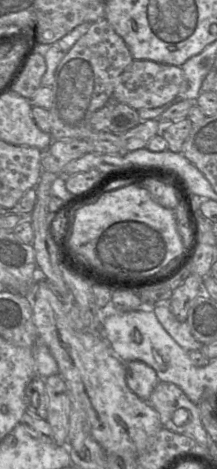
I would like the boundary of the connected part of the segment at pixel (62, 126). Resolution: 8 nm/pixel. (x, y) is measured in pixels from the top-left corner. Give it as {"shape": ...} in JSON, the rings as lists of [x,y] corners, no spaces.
{"shape":[[[105,18],[92,23],[86,34],[80,37],[73,47],[65,54],[55,71],[54,83],[51,86],[53,91],[53,102],[48,110],[50,113],[50,135],[53,140],[77,139],[86,141],[90,145],[90,153],[123,156],[125,153],[128,153],[122,151],[119,134],[114,134],[108,130],[95,131],[90,125],[90,117],[94,112],[103,108],[110,102],[116,80],[133,60],[134,58],[126,43]]]}

